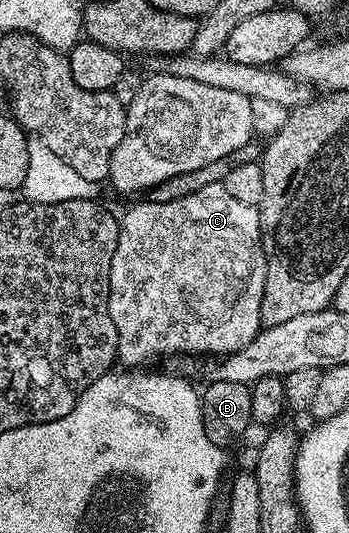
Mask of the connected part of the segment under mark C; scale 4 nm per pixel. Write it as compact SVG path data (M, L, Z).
M218 184L218 185L211 185L211 186L205 186L205 187L203 187L203 189L202 189L202 190L199 190L199 191L195 191L195 192L194 192L194 193L193 193L193 194L189 194L189 195L187 195L187 196L186 196L186 197L185 197L185 198L179 198L179 199L175 199L175 200L174 200L174 201L173 201L173 202L155 202L155 201L153 201L153 200L150 200L150 199L145 199L145 200L144 200L144 201L145 201L145 202L143 202L143 203L142 203L142 205L137 205L137 206L135 206L135 207L134 207L134 209L129 209L129 210L127 210L127 211L126 211L126 213L125 213L125 218L124 218L124 217L123 217L123 216L122 216L122 217L121 217L121 218L120 218L120 221L119 221L119 224L120 224L120 226L121 226L121 230L120 230L120 231L119 231L119 239L118 239L118 240L117 240L117 246L116 246L116 247L115 247L115 255L114 255L114 256L113 256L113 258L112 258L112 259L111 259L111 279L110 279L110 280L109 280L109 314L110 314L110 315L111 315L111 323L115 323L115 331L116 331L116 332L117 332L117 356L118 356L118 358L120 358L120 360L121 360L121 361L122 361L122 362L123 362L123 361L124 361L124 360L125 360L125 361L126 361L126 363L127 363L127 364L129 364L129 365L126 365L126 366L129 366L129 367L137 367L137 366L140 366L140 365L137 365L137 364L139 364L139 363L140 363L140 361L151 361L151 360L153 360L153 359L154 359L154 358L155 358L155 357L169 357L169 356L171 356L171 355L172 355L172 353L217 353L217 354L213 354L213 355L224 355L224 354L226 354L226 353L234 353L234 352L235 352L235 351L239 351L239 350L240 350L240 349L242 349L242 348L243 348L243 347L247 347L247 343L251 343L251 339L255 339L255 335L256 335L256 334L257 334L257 333L260 333L260 332L261 332L261 330L262 330L262 328L263 328L263 326L262 326L262 324L261 324L261 308L262 308L262 307L263 307L263 291L264 291L264 290L265 290L265 252L264 252L264 251L263 251L263 243L262 243L262 242L261 242L261 214L260 214L260 212L259 212L259 209L258 209L258 206L255 206L255 205L248 205L248 204L247 204L247 203L239 203L239 199L235 199L235 198L234 198L234 197L232 197L232 196L231 196L231 195L230 195L230 194L229 194L229 193L228 193L228 192L227 192L227 190L225 190L225 187L224 187L224 184Z

